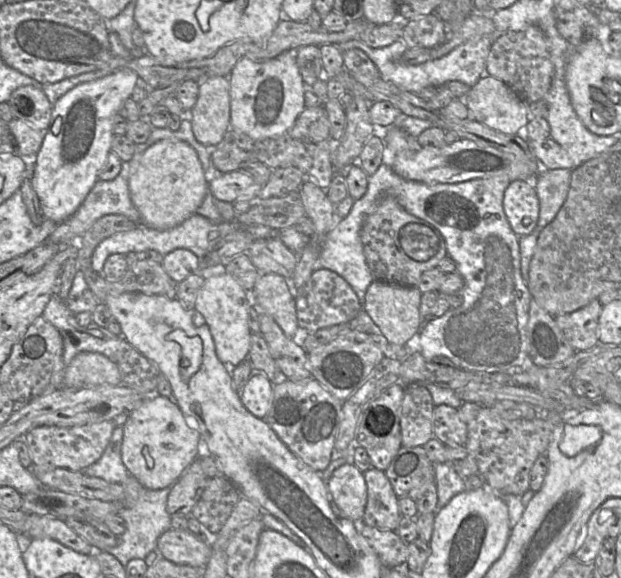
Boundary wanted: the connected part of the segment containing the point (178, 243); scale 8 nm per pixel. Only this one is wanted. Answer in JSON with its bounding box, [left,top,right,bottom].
[91,214,214,274]

